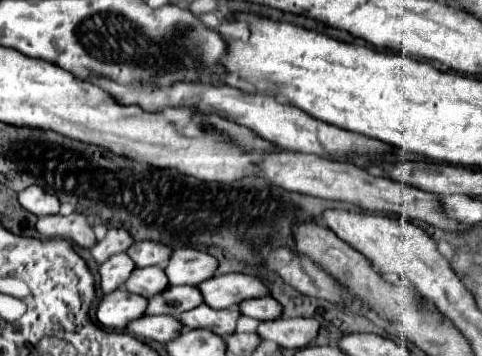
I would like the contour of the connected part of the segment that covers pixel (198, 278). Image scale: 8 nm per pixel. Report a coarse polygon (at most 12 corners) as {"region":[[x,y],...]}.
{"region":[[193,248],[173,252],[169,284],[201,284],[217,260]]}

